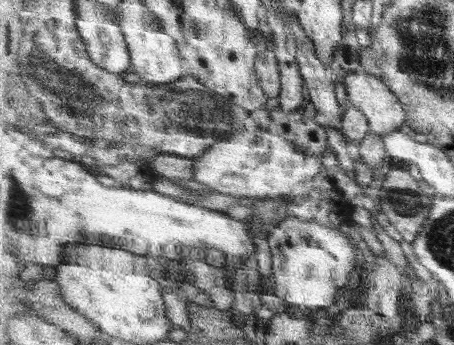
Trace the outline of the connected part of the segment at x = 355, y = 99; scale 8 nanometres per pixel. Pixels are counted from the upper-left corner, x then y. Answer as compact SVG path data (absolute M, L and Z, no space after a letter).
M359 68L346 76L345 84L348 103L367 115L373 133L384 135L405 130L403 124L407 124L409 112L381 78Z

